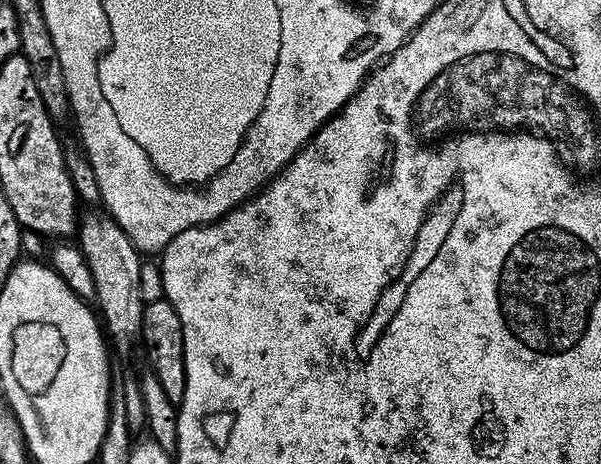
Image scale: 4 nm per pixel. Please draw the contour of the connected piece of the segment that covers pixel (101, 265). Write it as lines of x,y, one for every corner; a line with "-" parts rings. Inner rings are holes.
99,211
88,212
85,216
83,213
79,217
74,236
80,252
88,263
89,272
93,275
96,291
94,304
102,317
107,339
113,349
116,347
120,352
128,352
135,344
137,347
141,339
142,314
145,306
142,290
139,289
142,253
136,243
128,237
126,230
122,230
122,226
118,226
118,222
112,219
107,211

